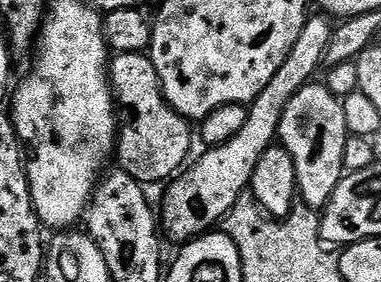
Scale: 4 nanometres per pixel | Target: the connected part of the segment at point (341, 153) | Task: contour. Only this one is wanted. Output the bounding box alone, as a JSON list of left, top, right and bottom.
[278,83,349,210]

